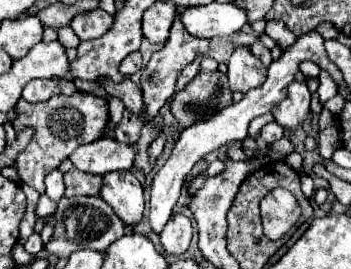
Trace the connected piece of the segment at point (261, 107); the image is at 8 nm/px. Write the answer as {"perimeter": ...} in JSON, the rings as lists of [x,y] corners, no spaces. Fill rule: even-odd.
{"perimeter":[[[309,31],[305,33],[303,37],[297,39],[297,43],[289,49],[283,51],[281,59],[273,61],[269,65],[269,75],[267,75],[267,81],[257,87],[257,89],[251,89],[245,93],[245,97],[239,101],[239,103],[233,103],[225,109],[219,109],[215,115],[211,115],[209,119],[203,119],[203,121],[197,121],[195,125],[183,129],[179,141],[175,143],[173,147],[173,153],[171,157],[165,161],[165,165],[157,171],[157,175],[153,177],[153,183],[151,183],[151,201],[149,201],[149,225],[153,229],[153,233],[161,233],[165,223],[169,221],[171,217],[171,211],[179,199],[179,193],[181,193],[181,187],[183,187],[183,177],[189,175],[189,171],[193,169],[193,165],[203,159],[207,153],[211,151],[217,151],[233,141],[243,141],[247,137],[247,127],[249,123],[263,115],[263,113],[269,113],[277,103],[279,99],[285,97],[285,91],[279,91],[279,83],[281,85],[289,85],[289,59],[293,57],[309,57],[311,61],[315,61],[319,67],[323,67],[325,63],[331,63],[329,57],[325,55],[325,47],[323,47],[323,39],[317,35],[317,31]]]}

